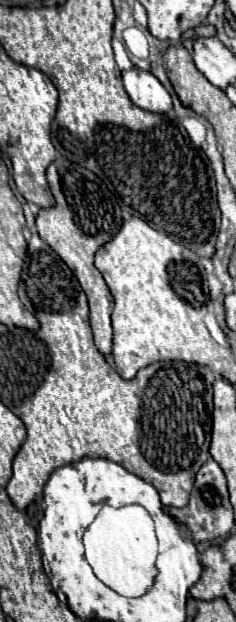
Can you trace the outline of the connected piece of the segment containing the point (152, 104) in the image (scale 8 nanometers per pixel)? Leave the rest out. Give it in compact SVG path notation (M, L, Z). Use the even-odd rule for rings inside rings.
M132 67L128 71L122 71L122 81L124 81L126 93L130 95L132 103L138 105L140 109L146 109L152 113L172 111L170 93L150 71Z

